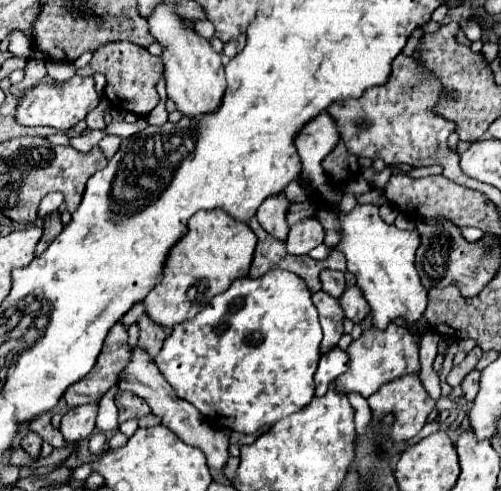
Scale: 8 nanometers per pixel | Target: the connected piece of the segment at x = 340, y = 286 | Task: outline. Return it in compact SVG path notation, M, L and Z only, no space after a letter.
M323 270L323 272L321 272L321 284L323 284L323 290L325 290L329 296L333 296L333 298L341 298L341 294L345 292L343 272Z

